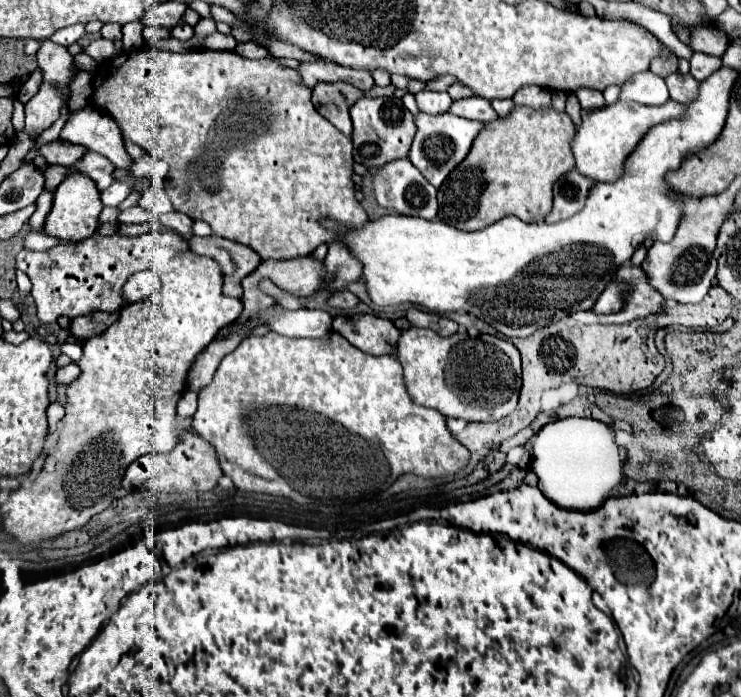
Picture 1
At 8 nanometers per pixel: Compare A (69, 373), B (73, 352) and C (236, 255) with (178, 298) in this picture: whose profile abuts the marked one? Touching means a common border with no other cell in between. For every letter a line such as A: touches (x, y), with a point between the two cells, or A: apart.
A: touches (78, 374)
B: touches (81, 355)
C: touches (221, 272)

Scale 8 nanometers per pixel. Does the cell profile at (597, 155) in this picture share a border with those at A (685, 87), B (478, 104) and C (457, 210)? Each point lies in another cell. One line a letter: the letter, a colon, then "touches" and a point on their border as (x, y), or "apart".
A: touches (677, 101)
B: apart
C: touches (571, 149)

